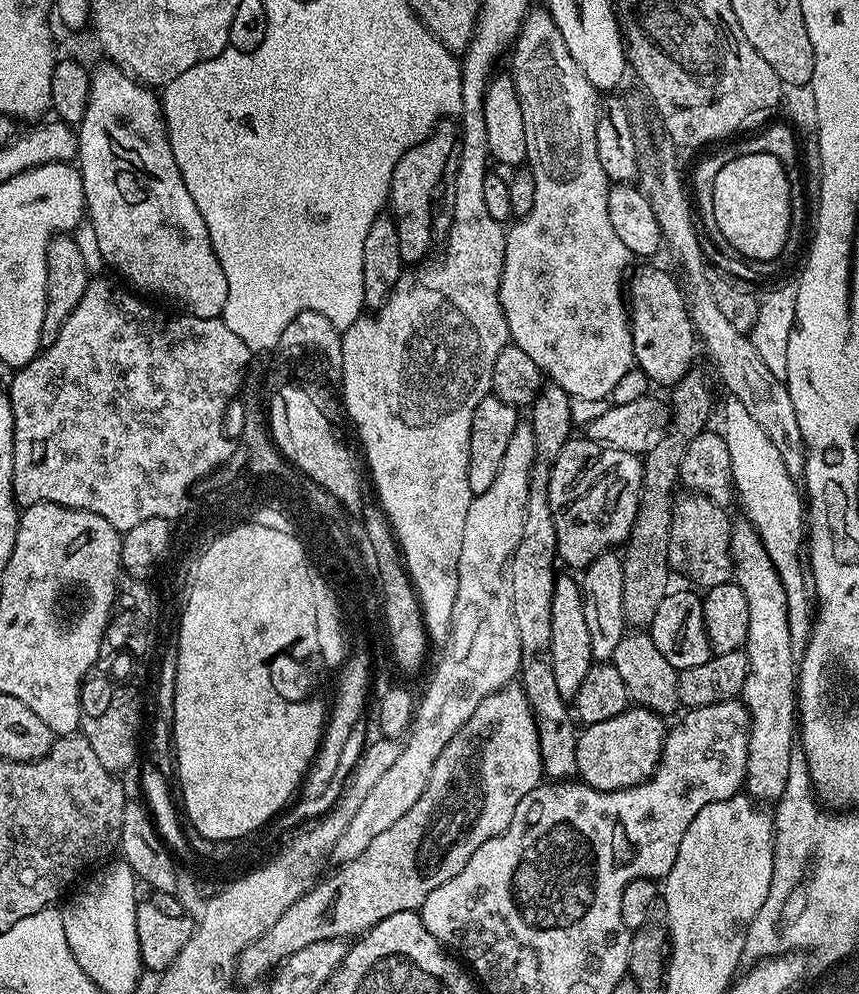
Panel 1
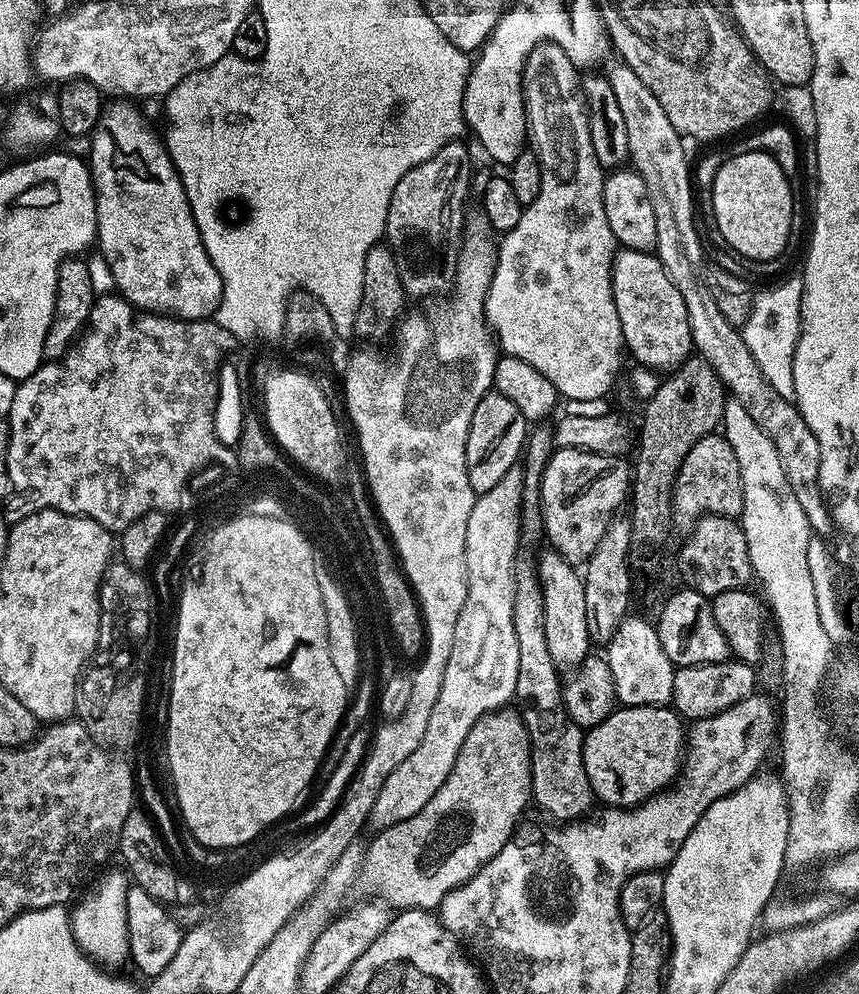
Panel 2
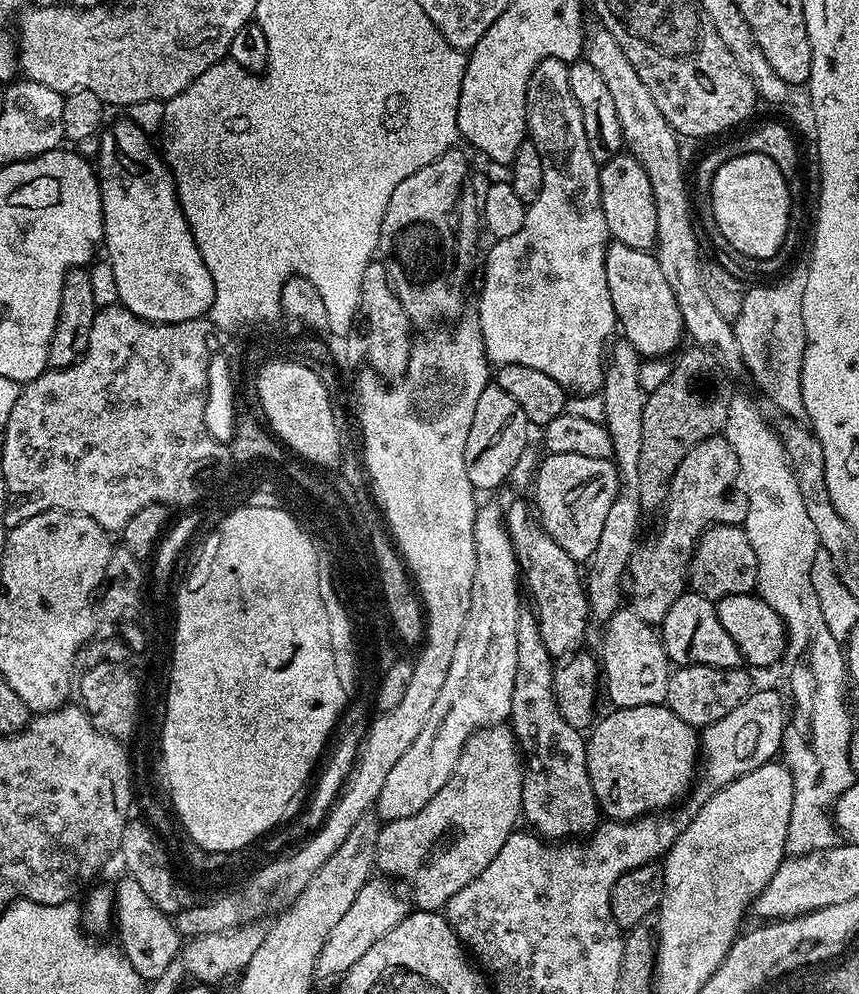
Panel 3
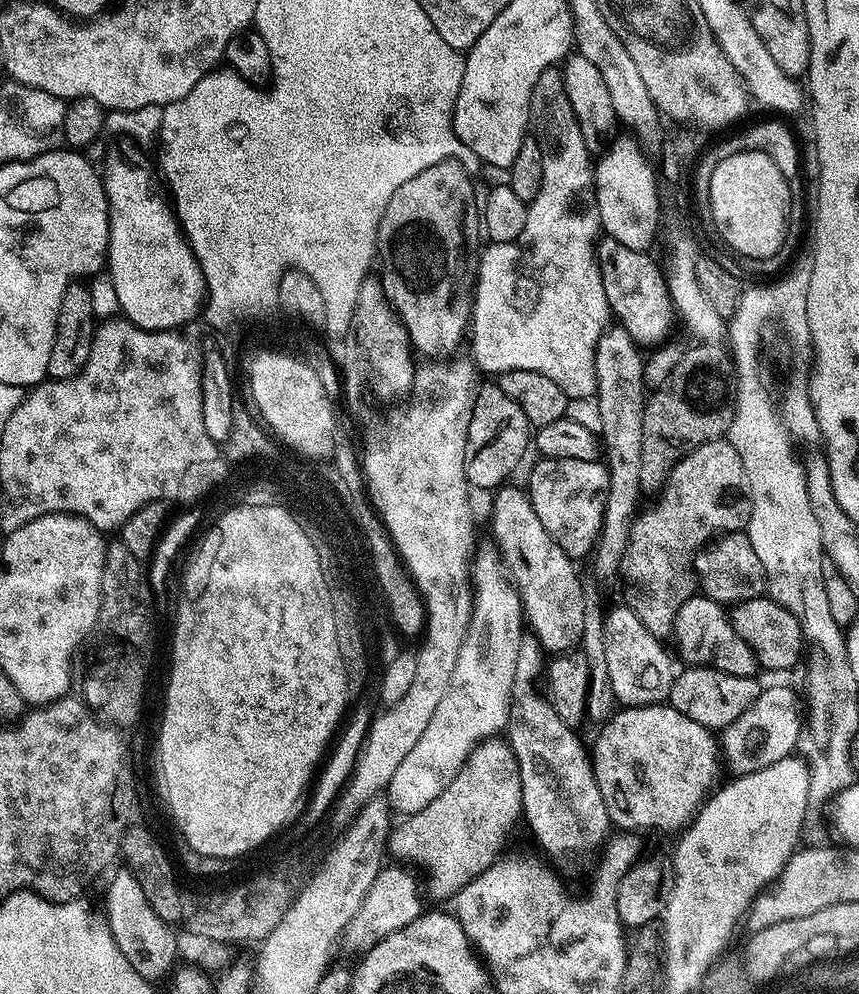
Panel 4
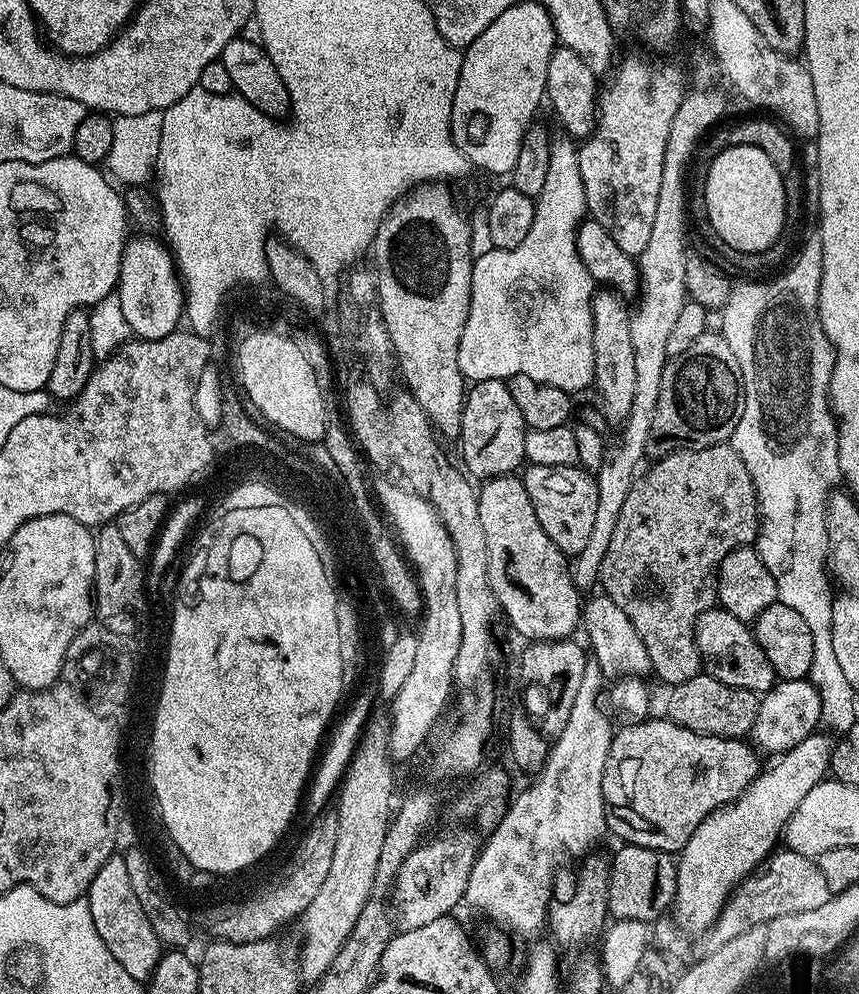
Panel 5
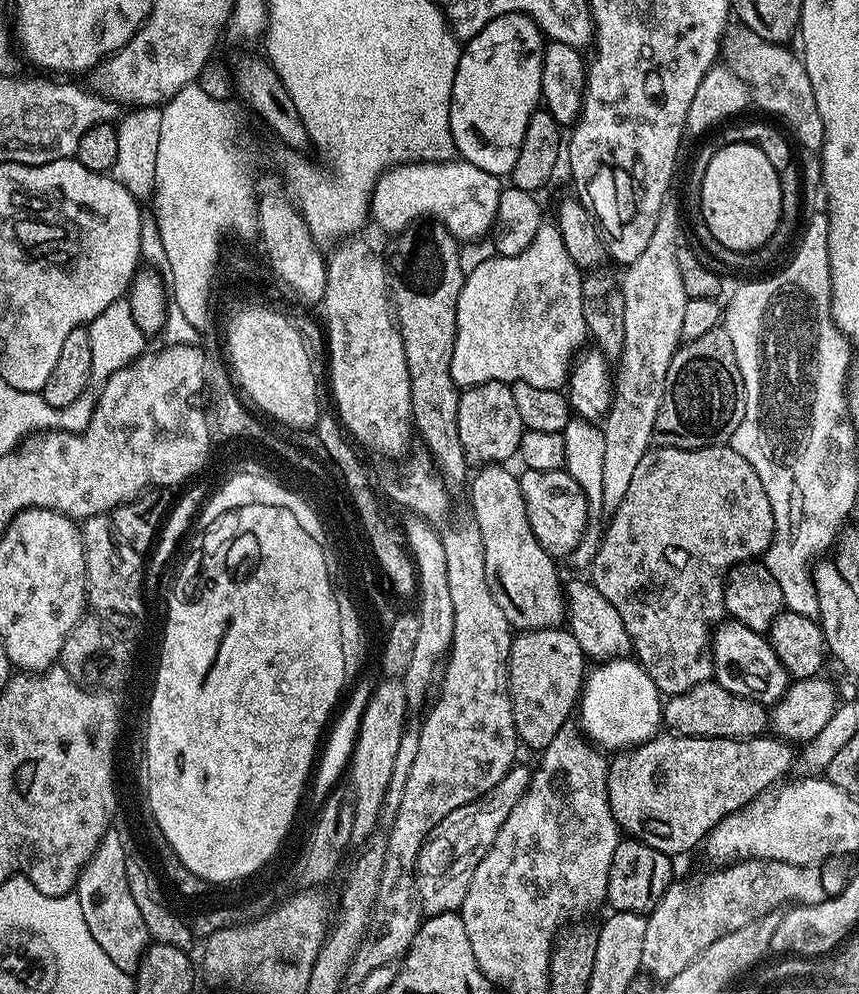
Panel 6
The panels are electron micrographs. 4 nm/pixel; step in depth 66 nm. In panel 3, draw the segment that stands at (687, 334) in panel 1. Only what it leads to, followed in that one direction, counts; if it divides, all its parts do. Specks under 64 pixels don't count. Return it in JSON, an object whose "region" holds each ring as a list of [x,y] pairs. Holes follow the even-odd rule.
{"region":[[[612,242],[608,245],[608,253],[606,254],[606,262],[604,265],[606,266],[606,286],[610,286],[610,302],[614,302],[619,331],[621,333],[624,331],[624,334],[622,334],[623,339],[634,348],[641,358],[671,357],[673,355],[671,352],[679,346],[680,339],[685,339],[686,333],[684,330],[684,323],[682,322],[682,310],[678,308],[678,298],[674,298],[674,290],[670,290],[670,282],[666,282],[666,274],[662,274],[662,266],[656,261],[655,255],[653,255],[651,251],[643,248],[635,248],[634,246],[626,246],[625,244]]]}

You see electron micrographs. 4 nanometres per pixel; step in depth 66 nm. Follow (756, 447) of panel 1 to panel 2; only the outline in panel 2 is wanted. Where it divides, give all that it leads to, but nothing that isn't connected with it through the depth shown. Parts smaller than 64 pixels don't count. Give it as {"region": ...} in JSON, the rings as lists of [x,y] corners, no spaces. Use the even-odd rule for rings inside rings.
{"region":[[[729,399],[725,403],[722,434],[730,442],[742,470],[744,508],[738,523],[746,534],[752,571],[764,586],[763,595],[768,604],[773,600],[812,600],[814,585],[806,560],[806,550],[814,535],[812,527],[806,522],[802,506],[798,506],[798,498],[794,498],[794,490],[790,490],[790,482],[786,482],[786,474],[782,474],[782,462],[778,462],[774,442],[765,433],[756,435],[758,425],[752,428],[753,424],[754,418],[746,414],[737,400]]]}

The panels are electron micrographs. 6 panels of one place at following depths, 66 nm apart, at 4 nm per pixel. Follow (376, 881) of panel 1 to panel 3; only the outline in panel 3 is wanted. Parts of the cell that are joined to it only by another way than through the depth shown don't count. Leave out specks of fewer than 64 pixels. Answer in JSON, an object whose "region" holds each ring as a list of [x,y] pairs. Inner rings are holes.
{"region":[[[507,723],[479,728],[464,744],[456,772],[410,818],[389,820],[383,825],[376,843],[375,867],[385,877],[397,876],[412,887],[415,907],[435,912],[466,886],[502,850],[522,816],[524,762],[516,735]]]}

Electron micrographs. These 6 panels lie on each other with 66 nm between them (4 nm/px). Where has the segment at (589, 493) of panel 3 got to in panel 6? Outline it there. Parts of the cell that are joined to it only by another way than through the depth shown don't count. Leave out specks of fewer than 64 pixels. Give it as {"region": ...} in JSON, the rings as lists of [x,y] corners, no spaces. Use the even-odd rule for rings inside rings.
{"region":[[[524,470],[519,473],[519,478],[522,498],[526,502],[526,518],[530,518],[530,530],[534,530],[534,538],[538,538],[540,545],[553,558],[571,557],[589,531],[590,505],[582,486],[578,486],[578,482],[574,482],[566,470]]]}

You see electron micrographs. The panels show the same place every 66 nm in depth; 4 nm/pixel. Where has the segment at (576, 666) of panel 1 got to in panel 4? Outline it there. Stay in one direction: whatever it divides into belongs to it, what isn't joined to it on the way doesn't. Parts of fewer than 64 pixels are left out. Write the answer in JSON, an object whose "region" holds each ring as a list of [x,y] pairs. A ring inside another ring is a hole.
{"region":[[[523,487],[495,489],[492,500],[492,536],[495,549],[499,553],[499,563],[511,581],[520,599],[523,613],[531,635],[544,647],[545,653],[563,654],[575,649],[581,643],[584,633],[584,584],[576,573],[573,557],[568,556],[546,534],[527,491]]]}

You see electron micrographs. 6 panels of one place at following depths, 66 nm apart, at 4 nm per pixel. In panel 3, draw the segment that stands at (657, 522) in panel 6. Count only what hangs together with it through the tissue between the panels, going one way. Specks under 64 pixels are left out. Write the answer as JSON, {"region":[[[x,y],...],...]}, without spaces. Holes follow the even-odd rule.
{"region":[[[723,435],[709,436],[707,440],[698,442],[698,446],[694,446],[694,450],[690,450],[686,458],[682,458],[670,482],[668,498],[664,501],[662,509],[664,525],[661,526],[656,540],[650,541],[649,544],[641,543],[628,560],[626,576],[629,581],[632,579],[630,607],[638,614],[638,618],[653,626],[663,625],[670,606],[674,606],[677,598],[684,595],[686,591],[690,553],[700,541],[700,535],[713,524],[743,525],[747,513],[748,492],[744,488],[744,479],[740,473],[738,454],[734,454],[730,442],[724,439]]]}

